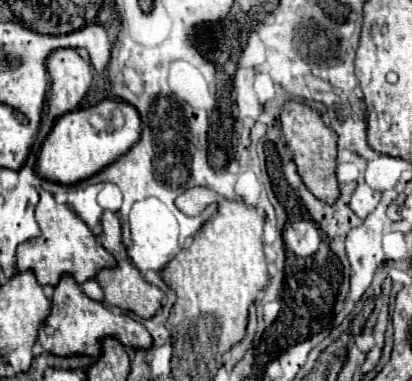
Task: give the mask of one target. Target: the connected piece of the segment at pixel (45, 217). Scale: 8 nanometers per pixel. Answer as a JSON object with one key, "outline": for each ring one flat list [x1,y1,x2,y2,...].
{"outline":[[41,190,41,200,35,208,35,218,41,228,41,236,19,244,17,268,19,268,19,272,31,270,37,276,37,282,41,286,45,286,45,284,55,286,59,282,61,274,71,274,77,284,83,284,85,280,95,278,95,274,101,268,115,266,115,258,101,244,97,244,97,240,91,234,91,230,87,228,87,224,67,204,59,204,45,190]]}

